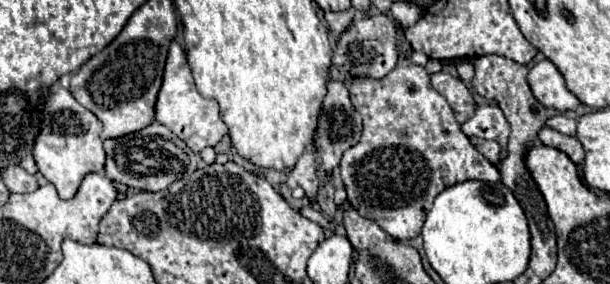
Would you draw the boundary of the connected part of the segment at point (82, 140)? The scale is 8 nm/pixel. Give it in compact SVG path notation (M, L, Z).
M58 82L42 98L32 100L34 106L40 106L38 112L38 132L34 136L32 156L36 160L38 172L56 186L60 198L68 200L76 194L82 178L90 172L102 172L104 166L104 148L100 140L102 122L86 108L82 108L72 94Z

